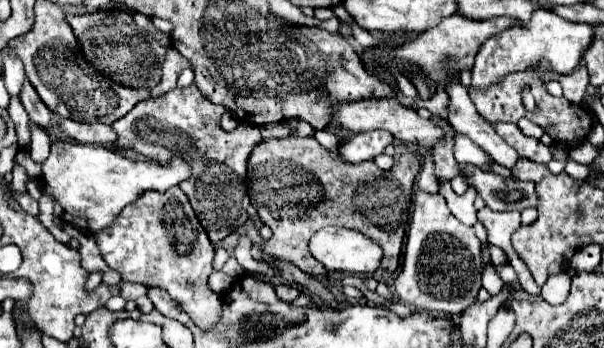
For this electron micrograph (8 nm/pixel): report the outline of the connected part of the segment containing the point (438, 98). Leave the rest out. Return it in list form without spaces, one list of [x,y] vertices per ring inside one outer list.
[[[438,90],[434,94],[434,98],[429,100],[422,100],[420,97],[415,98],[410,107],[416,111],[420,108],[426,108],[436,118],[448,118],[448,96],[446,96],[444,90]]]

